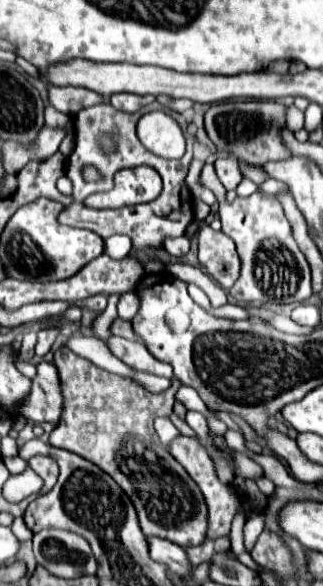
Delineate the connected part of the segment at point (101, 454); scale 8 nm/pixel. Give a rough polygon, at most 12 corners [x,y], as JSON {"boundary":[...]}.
{"boundary":[[67,346],[49,444],[101,466],[141,530],[181,548],[207,526],[197,486],[169,472],[153,394]]}

